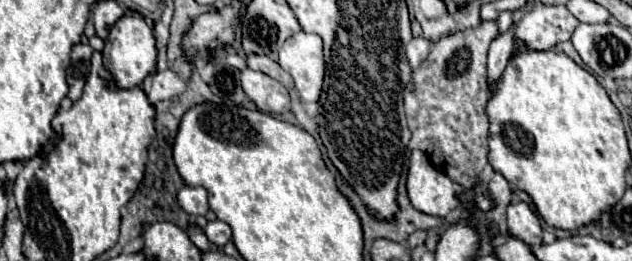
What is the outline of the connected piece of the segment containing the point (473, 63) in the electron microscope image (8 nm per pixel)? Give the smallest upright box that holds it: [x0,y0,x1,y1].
[405,21,497,187]

